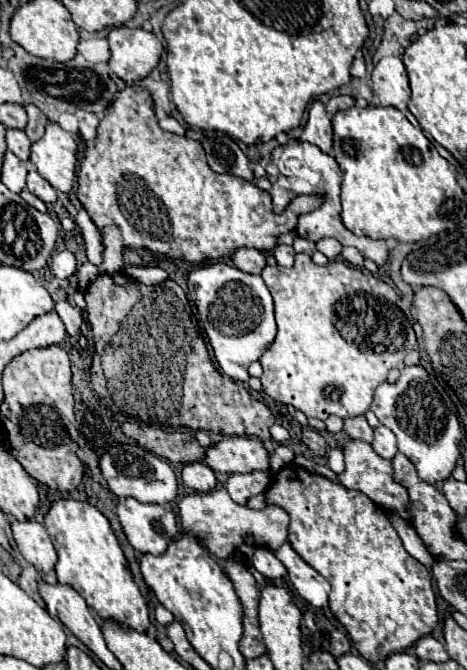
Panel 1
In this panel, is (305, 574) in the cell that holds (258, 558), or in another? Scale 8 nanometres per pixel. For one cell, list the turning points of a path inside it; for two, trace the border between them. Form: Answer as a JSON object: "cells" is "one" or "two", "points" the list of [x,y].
{"cells":"two","points":[[273,551],[274,556],[276,556],[276,558],[278,558],[278,560],[280,560],[282,564],[284,564],[286,570],[288,571],[286,581]]}

